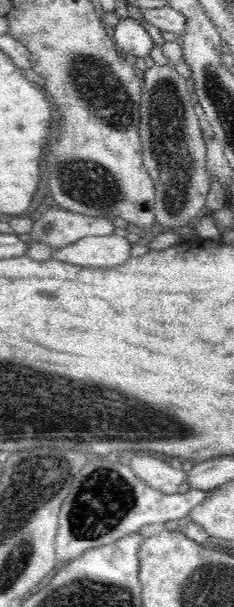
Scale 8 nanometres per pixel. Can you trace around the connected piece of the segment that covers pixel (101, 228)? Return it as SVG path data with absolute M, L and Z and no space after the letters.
M52 205L41 210L41 217L29 231L31 241L46 243L52 251L62 249L88 235L110 235L114 231L111 217L92 217Z

